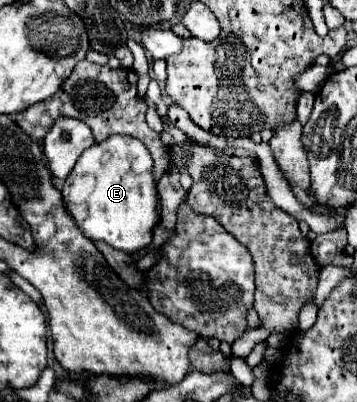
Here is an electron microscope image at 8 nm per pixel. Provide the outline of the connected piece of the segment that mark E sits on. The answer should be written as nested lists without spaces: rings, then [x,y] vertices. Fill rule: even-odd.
[[[113,134],[87,148],[65,180],[61,194],[87,238],[103,240],[127,254],[151,244],[151,228],[157,224],[153,160],[141,140]]]

